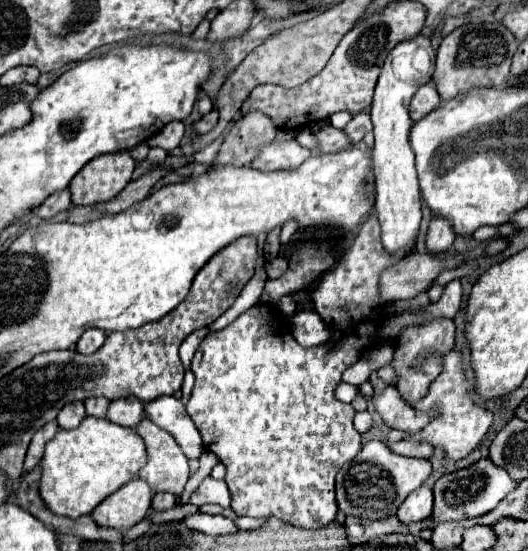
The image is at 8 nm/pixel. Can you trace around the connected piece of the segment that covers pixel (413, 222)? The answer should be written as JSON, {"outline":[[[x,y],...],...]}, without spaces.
{"outline":[[[418,34],[410,40],[396,44],[384,60],[382,72],[378,76],[374,102],[370,108],[374,124],[374,172],[376,172],[376,214],[382,226],[382,246],[388,254],[398,254],[408,250],[420,230],[422,202],[418,190],[418,178],[414,168],[414,152],[408,144],[408,134],[412,120],[408,116],[408,106],[414,92],[432,80],[436,66],[436,50],[430,44],[430,36]]]}

